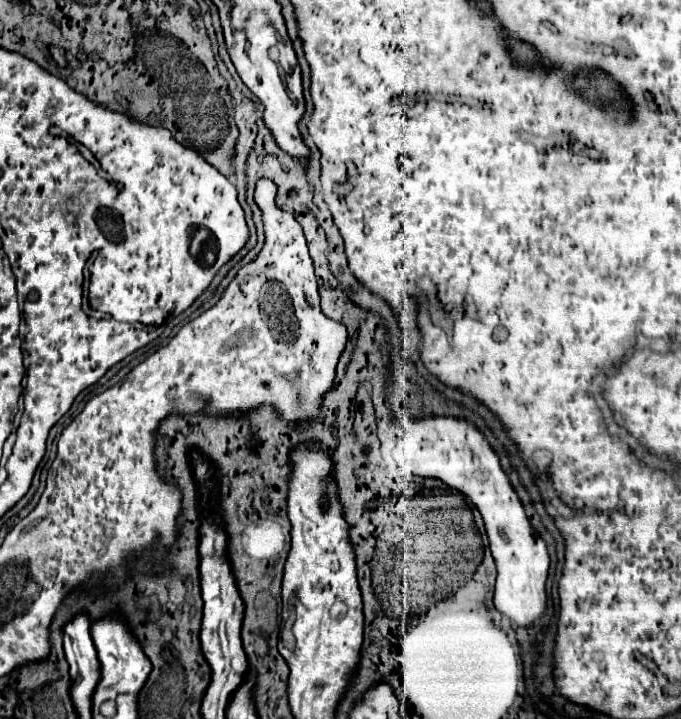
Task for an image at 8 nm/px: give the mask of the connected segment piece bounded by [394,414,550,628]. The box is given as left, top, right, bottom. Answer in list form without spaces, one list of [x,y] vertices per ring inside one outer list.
[[[432,414],[432,416],[416,418],[408,424],[402,424],[398,442],[396,442],[396,450],[394,450],[394,458],[396,458],[398,466],[402,466],[418,476],[440,478],[450,488],[462,490],[478,506],[478,510],[484,518],[486,530],[488,530],[490,550],[492,550],[492,556],[494,556],[496,568],[498,568],[496,590],[494,590],[496,610],[500,614],[504,614],[514,624],[514,628],[530,628],[536,620],[540,620],[546,612],[546,578],[548,578],[548,568],[550,568],[548,546],[538,534],[534,534],[536,530],[532,528],[530,518],[526,516],[526,510],[524,510],[522,502],[518,500],[518,494],[516,494],[510,478],[502,470],[498,454],[492,450],[492,446],[488,444],[488,440],[480,432],[480,428],[472,420],[456,418],[456,416]]]

